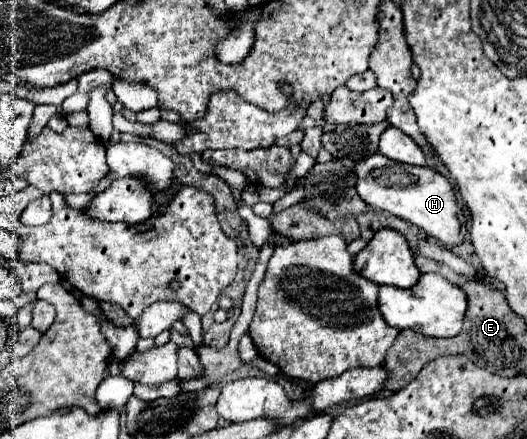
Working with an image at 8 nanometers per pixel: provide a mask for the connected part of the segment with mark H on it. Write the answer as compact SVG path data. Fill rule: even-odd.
M373 154L369 158L357 160L353 172L357 174L357 194L361 200L377 210L391 212L417 228L425 230L427 236L453 246L459 240L463 240L463 228L459 220L461 208L457 206L453 186L445 176L441 176L437 170L429 166L411 166L411 164L399 164L395 160L385 158L383 154Z

